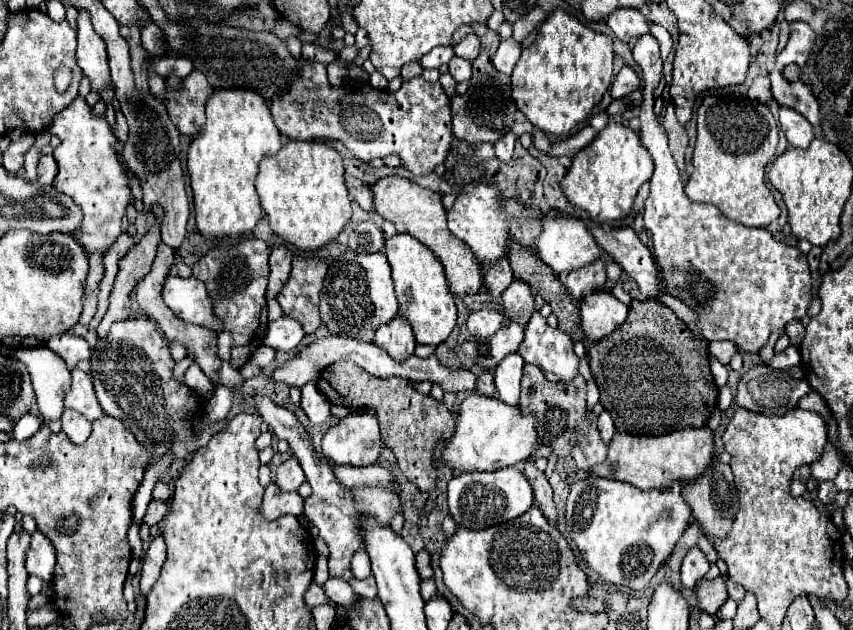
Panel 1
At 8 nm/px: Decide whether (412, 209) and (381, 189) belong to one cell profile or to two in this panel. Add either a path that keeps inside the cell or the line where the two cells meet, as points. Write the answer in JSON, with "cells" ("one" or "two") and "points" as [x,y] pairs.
{"cells":"one","points":[[394,207]]}

